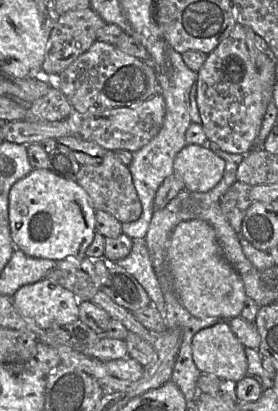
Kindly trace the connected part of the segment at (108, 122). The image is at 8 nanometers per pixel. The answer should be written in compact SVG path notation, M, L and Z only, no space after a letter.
M156 94L137 107L88 110L85 113L73 110L66 120L76 135L72 137L94 142L106 151L136 152L159 133L163 126L165 113L165 99L162 94Z

